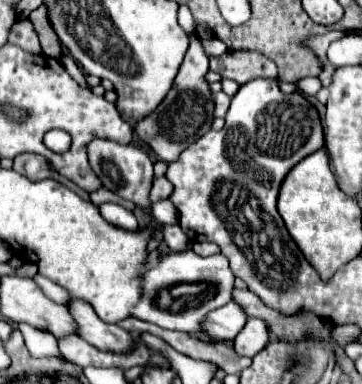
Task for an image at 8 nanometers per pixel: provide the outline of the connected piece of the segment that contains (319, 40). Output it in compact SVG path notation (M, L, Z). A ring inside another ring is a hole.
M330 31L330 33L326 33L326 35L314 35L314 37L308 37L306 39L306 47L318 57L318 61L322 63L322 65L328 65L328 69L334 69L327 61L326 57L326 49L329 48L330 43L332 41L336 41L336 39L340 39L340 37L344 37L344 31Z

